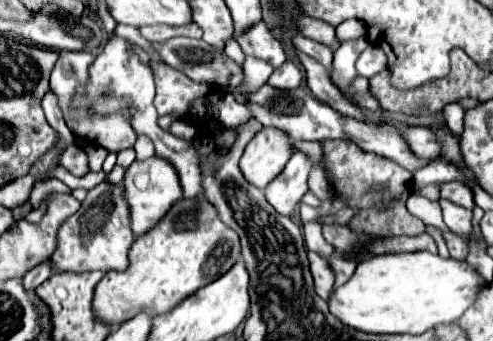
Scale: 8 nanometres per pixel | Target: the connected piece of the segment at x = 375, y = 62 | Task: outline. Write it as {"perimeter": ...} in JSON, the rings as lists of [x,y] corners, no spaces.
{"perimeter":[[[369,45],[369,47],[359,55],[355,67],[357,67],[357,73],[359,73],[359,75],[371,79],[373,75],[377,75],[377,73],[381,73],[381,71],[387,69],[387,55],[385,55],[385,51],[383,51],[381,47]]]}

